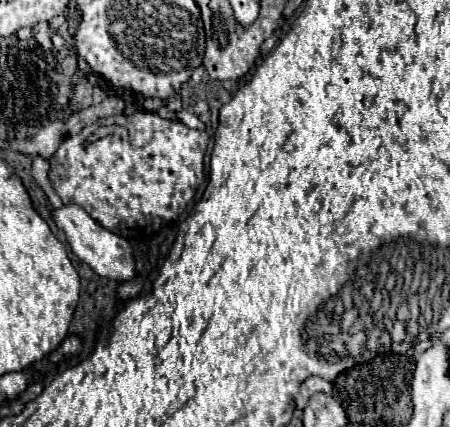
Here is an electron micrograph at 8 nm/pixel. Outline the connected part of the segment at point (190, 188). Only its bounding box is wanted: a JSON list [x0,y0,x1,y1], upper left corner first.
[49,112,209,230]

